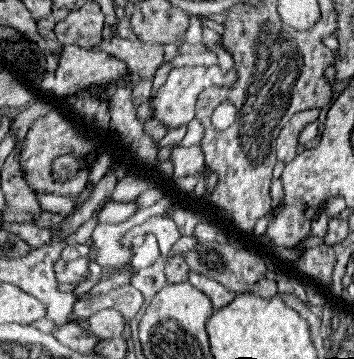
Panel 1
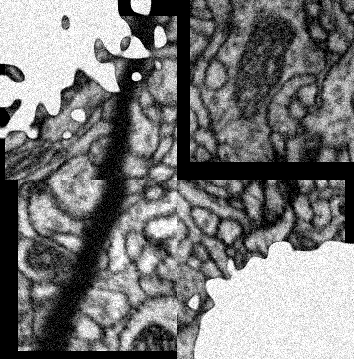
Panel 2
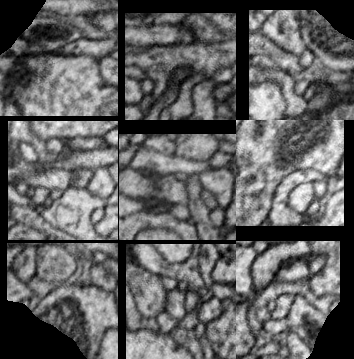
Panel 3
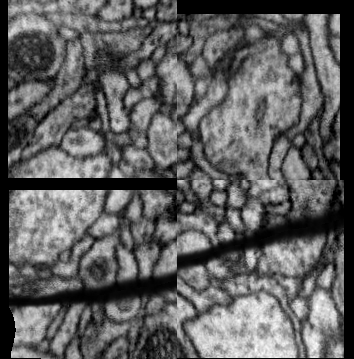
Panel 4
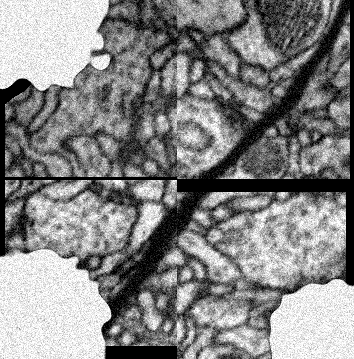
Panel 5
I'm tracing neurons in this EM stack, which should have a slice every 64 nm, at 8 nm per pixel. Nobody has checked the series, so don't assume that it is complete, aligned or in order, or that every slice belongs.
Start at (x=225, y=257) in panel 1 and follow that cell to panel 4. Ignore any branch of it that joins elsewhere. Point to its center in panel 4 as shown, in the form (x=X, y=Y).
(x=194, y=273)

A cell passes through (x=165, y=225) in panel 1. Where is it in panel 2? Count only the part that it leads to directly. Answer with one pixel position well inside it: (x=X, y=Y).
(x=136, y=242)

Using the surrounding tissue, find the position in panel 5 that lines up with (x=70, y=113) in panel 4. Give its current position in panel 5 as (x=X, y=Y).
(x=223, y=303)

